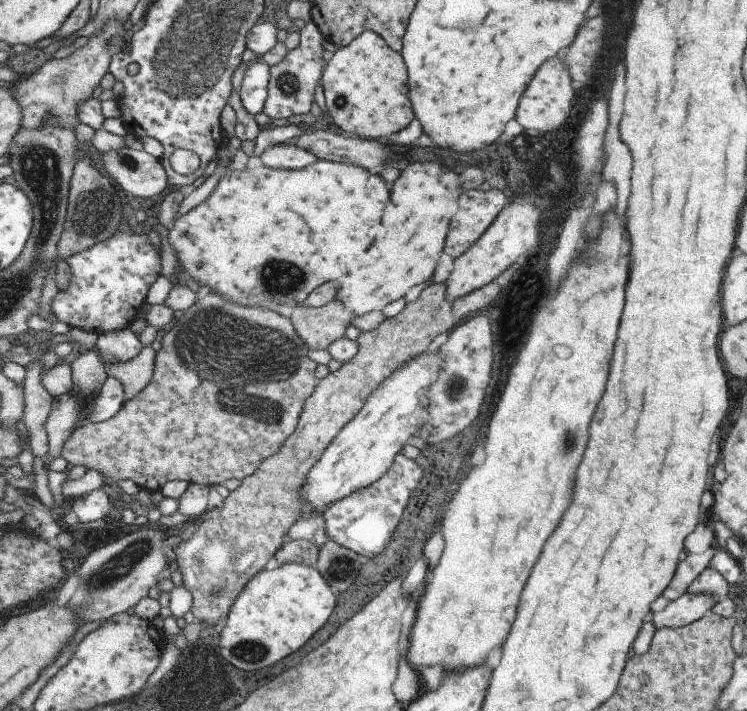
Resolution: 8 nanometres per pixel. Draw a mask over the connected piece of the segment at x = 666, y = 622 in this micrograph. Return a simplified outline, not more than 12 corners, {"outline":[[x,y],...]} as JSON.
{"outline":[[689,590],[651,614],[655,630],[683,628],[713,612],[713,594]]}

